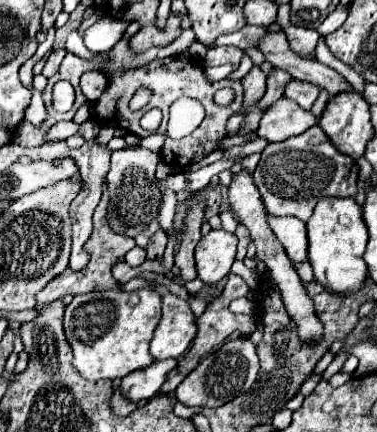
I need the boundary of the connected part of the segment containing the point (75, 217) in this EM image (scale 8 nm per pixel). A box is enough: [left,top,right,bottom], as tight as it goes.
[32,139,112,271]

